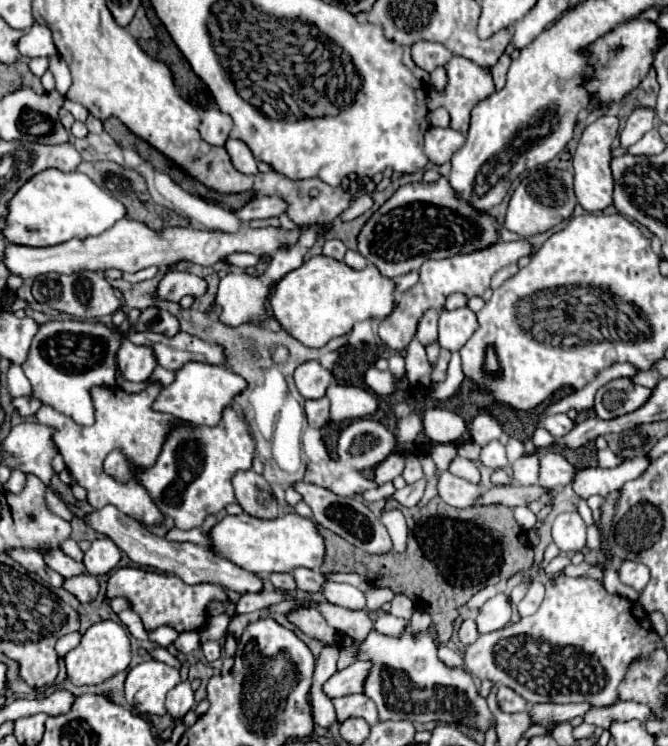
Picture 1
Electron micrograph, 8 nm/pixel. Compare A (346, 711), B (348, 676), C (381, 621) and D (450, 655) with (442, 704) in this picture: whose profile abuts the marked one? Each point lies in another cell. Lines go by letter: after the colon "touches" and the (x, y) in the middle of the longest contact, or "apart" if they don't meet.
A: touches (375, 704)
B: touches (369, 672)
C: touches (390, 635)
D: touches (443, 662)

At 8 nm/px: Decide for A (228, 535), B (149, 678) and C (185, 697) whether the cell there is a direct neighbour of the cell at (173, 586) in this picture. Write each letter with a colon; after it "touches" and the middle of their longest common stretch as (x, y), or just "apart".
A: apart
B: apart
C: apart

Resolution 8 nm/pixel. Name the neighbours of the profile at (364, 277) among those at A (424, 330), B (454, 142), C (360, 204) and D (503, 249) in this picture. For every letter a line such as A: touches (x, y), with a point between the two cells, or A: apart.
A: apart
B: apart
C: apart
D: touches (391, 310)

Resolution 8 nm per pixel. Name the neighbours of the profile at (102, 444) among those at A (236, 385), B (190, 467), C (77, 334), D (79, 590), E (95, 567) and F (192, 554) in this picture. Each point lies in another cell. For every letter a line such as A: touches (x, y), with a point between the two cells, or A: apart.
A: touches (162, 411)
B: touches (137, 465)
C: touches (92, 404)
D: apart
E: apart
F: touches (120, 511)

